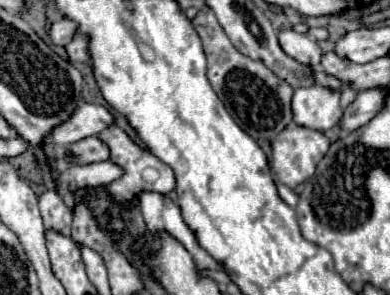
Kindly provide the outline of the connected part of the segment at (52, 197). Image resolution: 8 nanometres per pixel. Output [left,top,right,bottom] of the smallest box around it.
[39,191,73,235]

